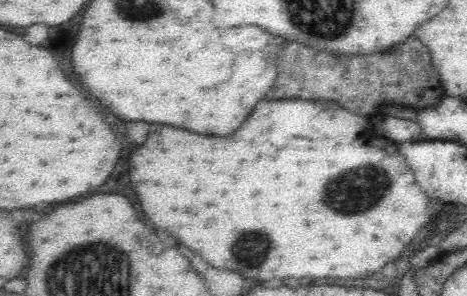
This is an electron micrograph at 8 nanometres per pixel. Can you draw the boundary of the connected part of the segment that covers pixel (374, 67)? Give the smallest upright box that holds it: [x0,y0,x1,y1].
[267,37,445,116]

